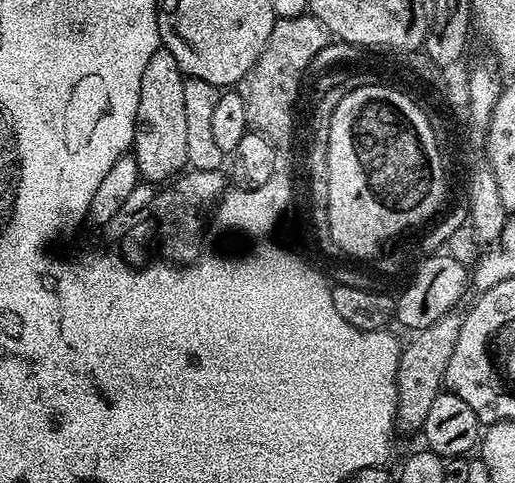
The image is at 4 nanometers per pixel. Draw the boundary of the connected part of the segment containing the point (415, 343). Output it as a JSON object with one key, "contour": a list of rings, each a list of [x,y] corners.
{"contour":[[[455,311],[445,314],[429,328],[418,330],[412,336],[415,338],[408,345],[402,346],[397,371],[397,407],[395,408],[395,417],[402,428],[404,425],[407,429],[422,430],[425,415],[429,415],[429,406],[444,388],[449,355],[453,353],[457,335],[463,326],[463,317],[457,314],[458,312]]]}

